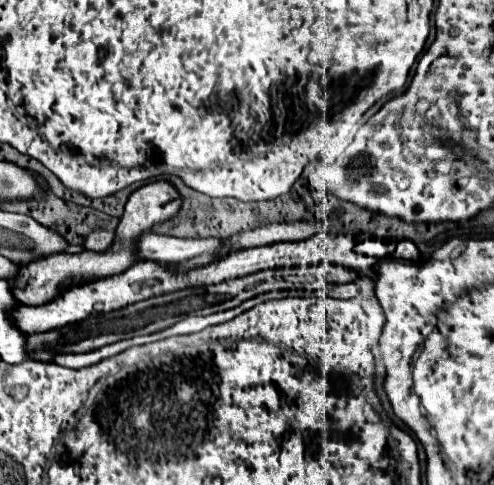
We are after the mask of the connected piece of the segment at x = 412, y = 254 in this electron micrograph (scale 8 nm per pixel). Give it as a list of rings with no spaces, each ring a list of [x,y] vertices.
[[[399,240],[399,242],[397,242],[397,248],[395,248],[395,252],[393,252],[393,258],[415,262],[415,260],[419,258],[419,250],[415,248],[413,242],[409,242],[409,240]]]

